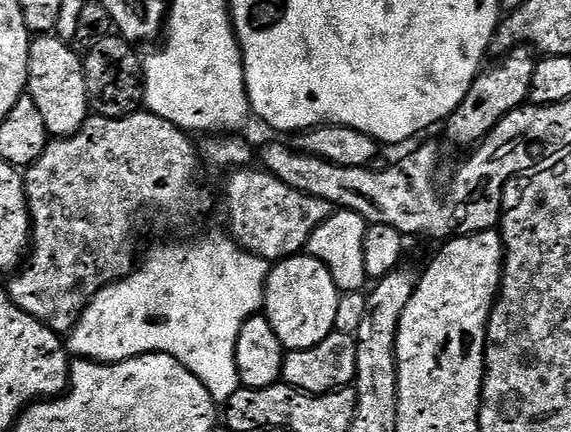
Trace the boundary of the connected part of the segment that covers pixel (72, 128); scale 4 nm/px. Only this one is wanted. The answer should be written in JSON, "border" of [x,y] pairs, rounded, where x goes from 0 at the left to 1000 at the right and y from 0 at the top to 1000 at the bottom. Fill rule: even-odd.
{"border":[[[81,76],[53,102],[53,190],[49,220],[63,234],[70,271],[77,271],[82,306],[95,317],[131,313],[151,287],[161,257],[158,218],[151,204],[145,139],[128,118],[117,93]]]}

